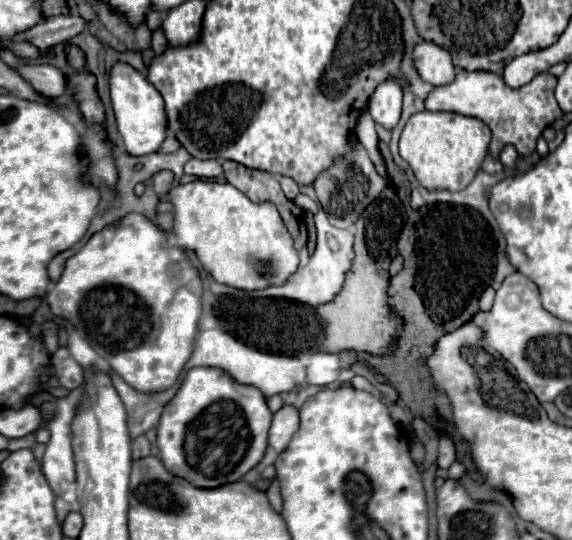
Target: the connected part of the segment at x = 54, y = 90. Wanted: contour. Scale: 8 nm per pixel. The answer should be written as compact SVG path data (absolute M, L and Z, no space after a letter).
M22 64L16 68L24 80L28 80L36 92L56 98L66 94L68 78L62 70L50 64Z

